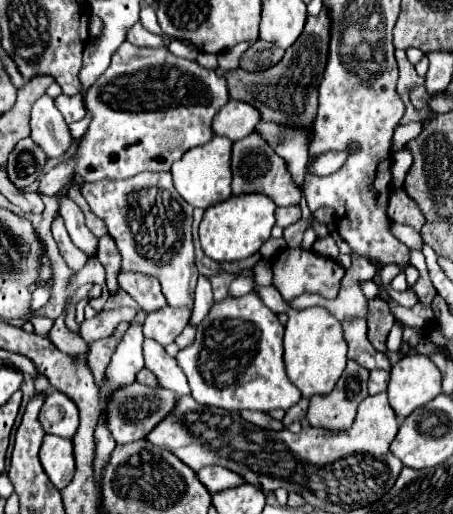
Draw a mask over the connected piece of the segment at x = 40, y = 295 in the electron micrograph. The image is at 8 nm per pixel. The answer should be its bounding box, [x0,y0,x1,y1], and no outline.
[23,286,50,319]

